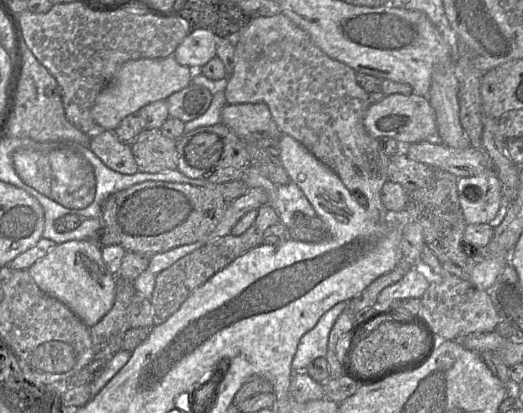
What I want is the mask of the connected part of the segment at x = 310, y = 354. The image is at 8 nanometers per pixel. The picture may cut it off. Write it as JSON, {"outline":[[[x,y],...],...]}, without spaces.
{"outline":[[[348,301],[339,302],[328,310],[317,324],[305,333],[299,343],[292,360],[293,373],[305,372],[307,366],[315,359],[326,356],[329,333],[347,307]]]}

